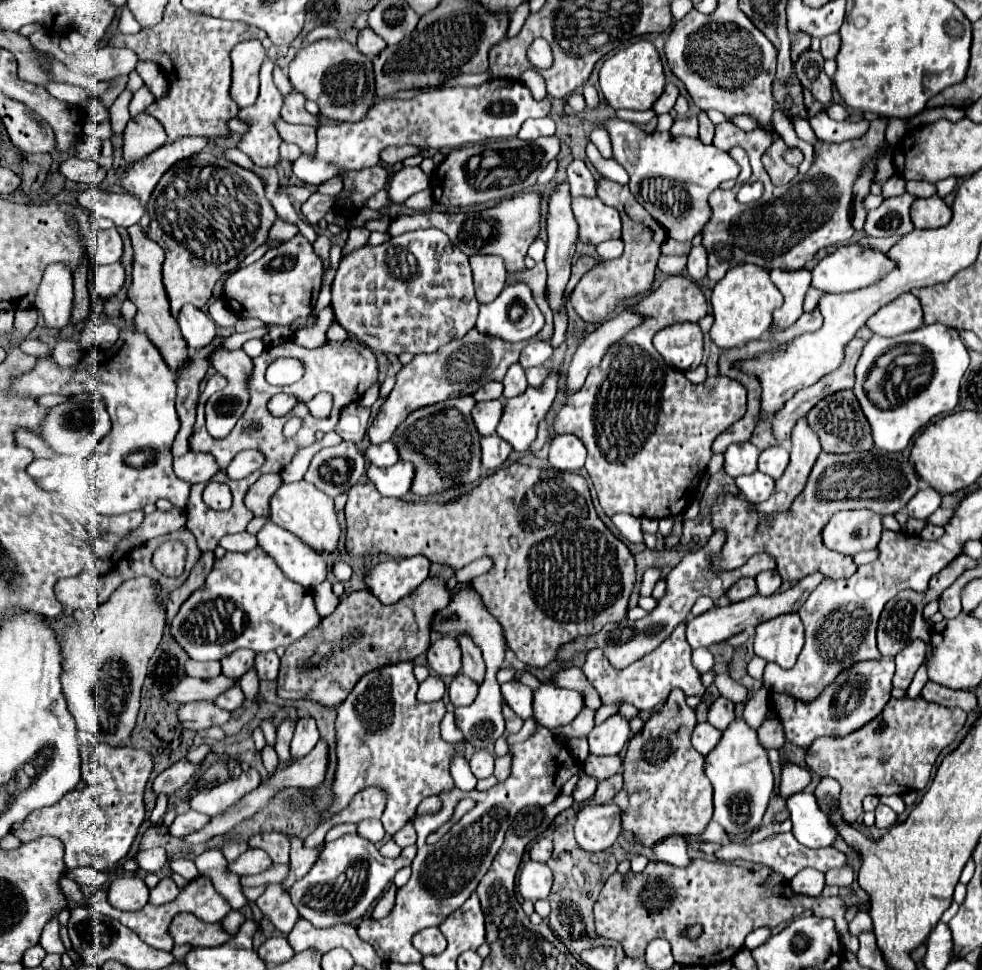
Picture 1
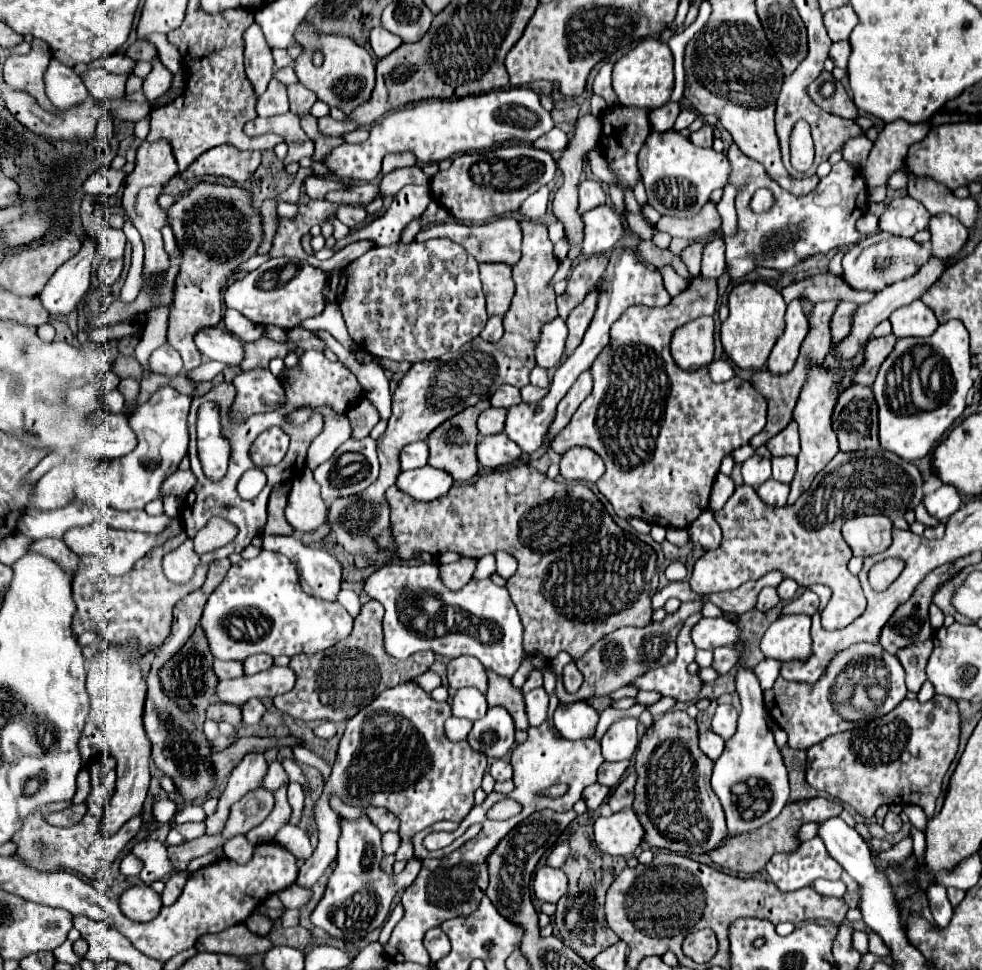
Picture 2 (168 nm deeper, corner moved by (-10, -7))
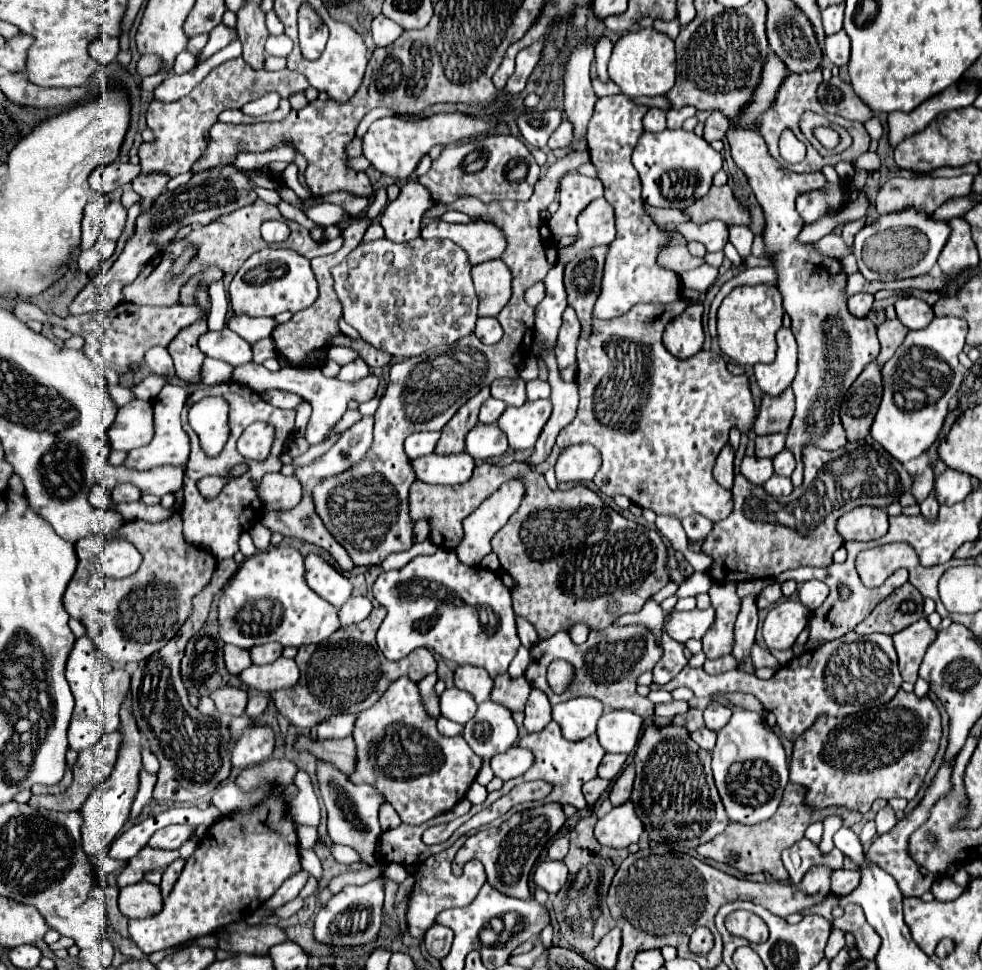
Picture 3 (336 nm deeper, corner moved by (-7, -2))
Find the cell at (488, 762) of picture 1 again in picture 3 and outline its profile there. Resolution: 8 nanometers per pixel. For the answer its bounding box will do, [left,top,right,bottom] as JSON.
[491,745,533,781]

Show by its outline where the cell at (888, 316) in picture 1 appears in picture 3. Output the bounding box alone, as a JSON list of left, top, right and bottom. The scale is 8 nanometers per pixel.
[895,297,933,329]

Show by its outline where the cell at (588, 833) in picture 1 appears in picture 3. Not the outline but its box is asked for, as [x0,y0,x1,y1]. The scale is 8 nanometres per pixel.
[595,801,643,849]

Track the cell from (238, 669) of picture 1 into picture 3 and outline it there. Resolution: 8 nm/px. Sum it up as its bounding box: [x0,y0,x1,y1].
[251,645,283,665]

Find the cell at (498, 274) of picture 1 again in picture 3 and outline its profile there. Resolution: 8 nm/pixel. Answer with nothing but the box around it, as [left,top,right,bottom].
[473,259,511,317]

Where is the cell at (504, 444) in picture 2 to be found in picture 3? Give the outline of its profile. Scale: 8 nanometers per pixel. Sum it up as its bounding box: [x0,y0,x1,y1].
[465,423,509,459]

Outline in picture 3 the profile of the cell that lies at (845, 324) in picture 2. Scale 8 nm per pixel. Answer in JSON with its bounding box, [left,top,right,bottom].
[847,293,873,317]

